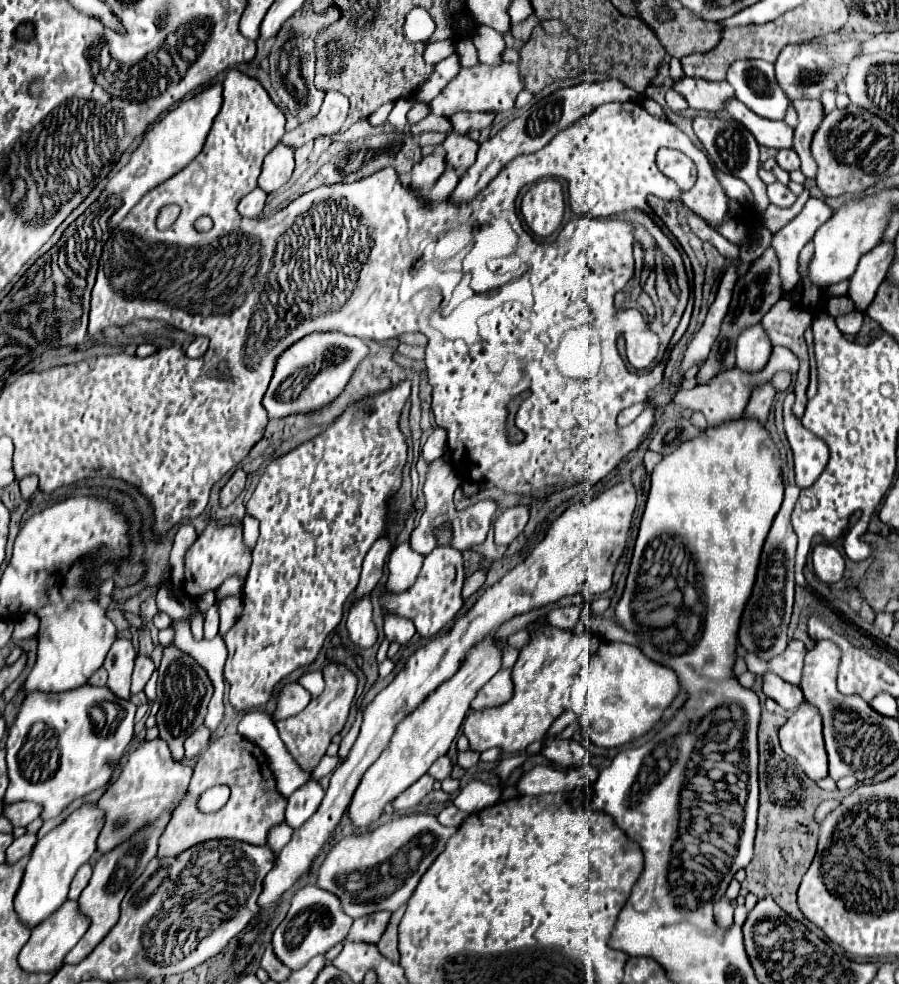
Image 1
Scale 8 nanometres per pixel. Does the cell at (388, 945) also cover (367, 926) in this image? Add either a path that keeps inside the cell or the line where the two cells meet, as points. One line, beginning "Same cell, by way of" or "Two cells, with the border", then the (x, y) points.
Two cells, with the border (376, 944), (382, 938), (382, 935), (386, 930), (387, 922), (390, 920), (391, 917), (391, 912)

